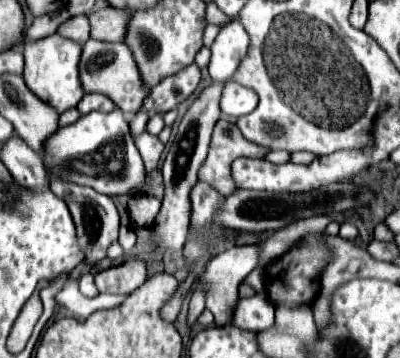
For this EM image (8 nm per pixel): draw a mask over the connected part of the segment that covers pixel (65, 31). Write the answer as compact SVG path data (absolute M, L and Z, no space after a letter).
M73 16L73 18L65 20L59 26L57 34L67 38L67 40L75 40L79 44L85 44L89 40L89 20L87 20L87 16Z

